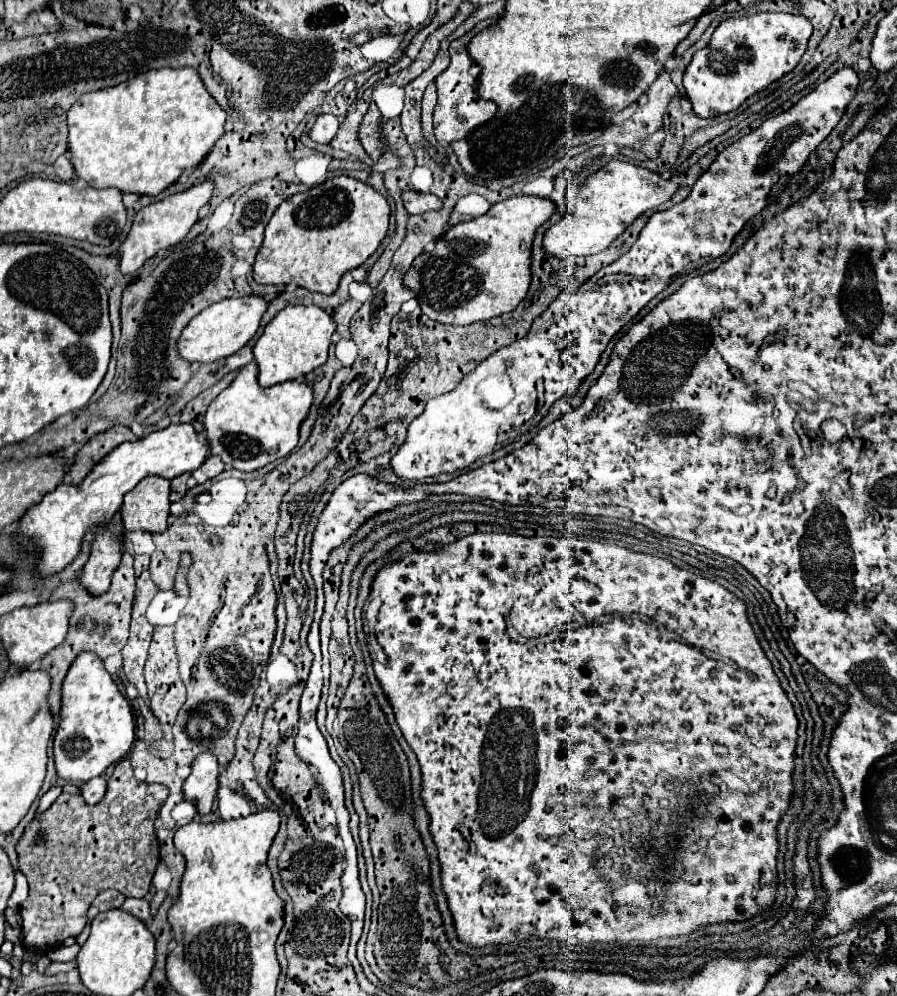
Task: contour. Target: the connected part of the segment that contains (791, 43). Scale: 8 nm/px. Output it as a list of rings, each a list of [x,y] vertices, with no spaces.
[[[763,12],[763,14],[745,16],[745,18],[729,18],[721,22],[713,32],[709,46],[695,52],[683,76],[683,86],[689,102],[693,104],[693,112],[699,118],[715,118],[721,114],[729,114],[737,110],[749,96],[761,92],[771,82],[789,74],[803,58],[807,50],[807,42],[811,38],[811,30],[813,26],[807,18],[795,16],[795,14],[783,14],[783,12]]]

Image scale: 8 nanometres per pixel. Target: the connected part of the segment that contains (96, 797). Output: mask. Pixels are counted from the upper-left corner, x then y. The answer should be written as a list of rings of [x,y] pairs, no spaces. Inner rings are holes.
[[[93,778],[91,782],[87,782],[87,784],[83,784],[83,798],[85,798],[85,802],[87,804],[97,804],[103,796],[105,796],[105,790],[107,790],[107,782],[105,782],[105,778]]]

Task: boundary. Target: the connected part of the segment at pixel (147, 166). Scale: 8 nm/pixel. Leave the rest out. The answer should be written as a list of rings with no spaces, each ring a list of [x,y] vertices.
[[[161,68],[161,70],[149,70],[147,74],[139,74],[135,78],[131,78],[131,82],[123,82],[123,84],[117,84],[117,86],[111,86],[107,90],[99,90],[99,92],[89,92],[89,94],[83,94],[69,110],[67,114],[67,124],[69,124],[69,152],[71,152],[71,162],[73,162],[73,168],[75,168],[75,174],[77,178],[81,178],[83,182],[87,182],[87,186],[91,188],[117,188],[121,190],[123,194],[127,192],[133,192],[133,194],[139,194],[139,196],[157,196],[161,194],[167,186],[171,186],[173,182],[179,180],[179,176],[183,172],[189,172],[189,170],[195,170],[205,158],[207,154],[211,152],[211,148],[215,146],[215,142],[221,138],[223,134],[223,124],[225,124],[225,118],[227,114],[219,108],[219,104],[209,96],[209,92],[205,90],[199,74],[195,68]]]

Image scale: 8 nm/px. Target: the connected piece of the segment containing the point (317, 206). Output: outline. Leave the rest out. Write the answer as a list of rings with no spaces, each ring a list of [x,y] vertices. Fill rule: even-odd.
[[[337,176],[281,202],[265,228],[265,240],[253,264],[259,284],[297,284],[331,294],[345,272],[361,266],[383,242],[389,226],[389,202],[361,180]]]

